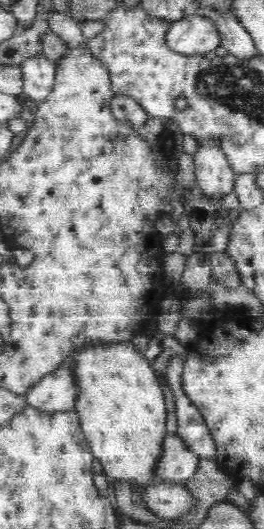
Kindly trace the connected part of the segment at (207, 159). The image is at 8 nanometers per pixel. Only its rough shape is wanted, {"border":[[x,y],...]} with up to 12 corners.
{"border":[[213,146],[194,156],[197,187],[220,200],[236,186],[225,154]]}

